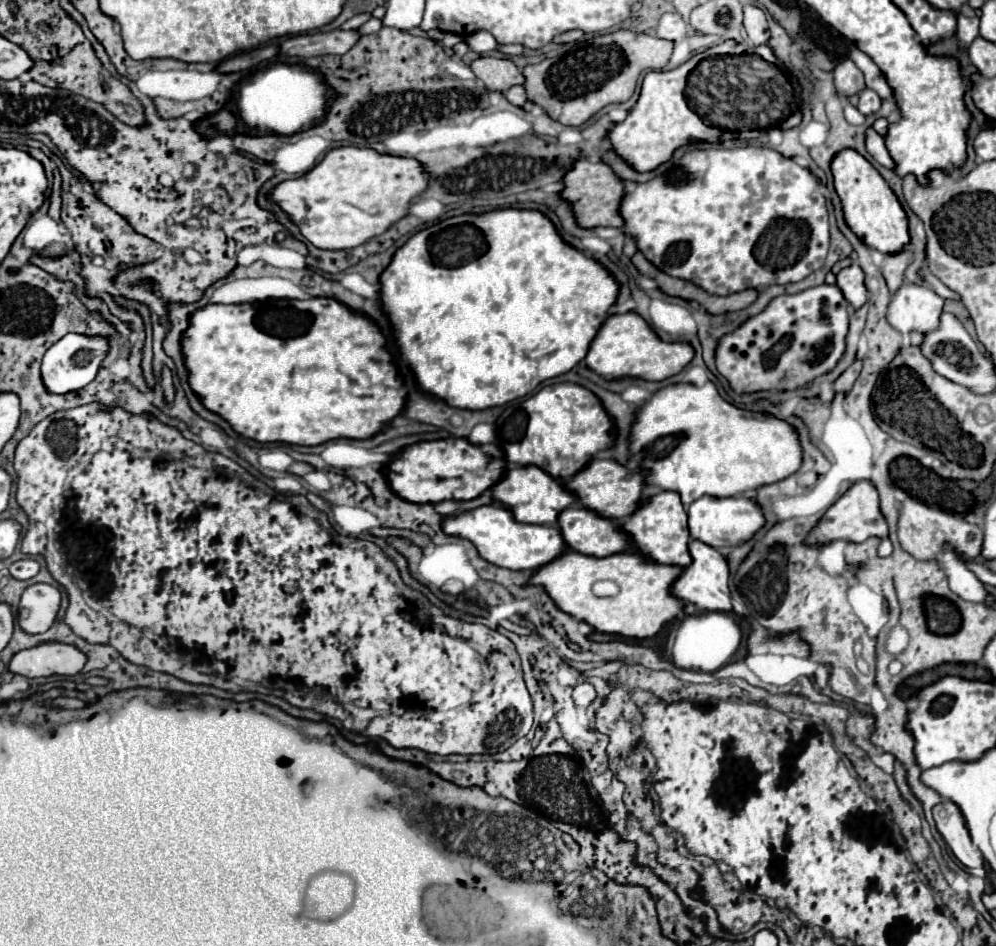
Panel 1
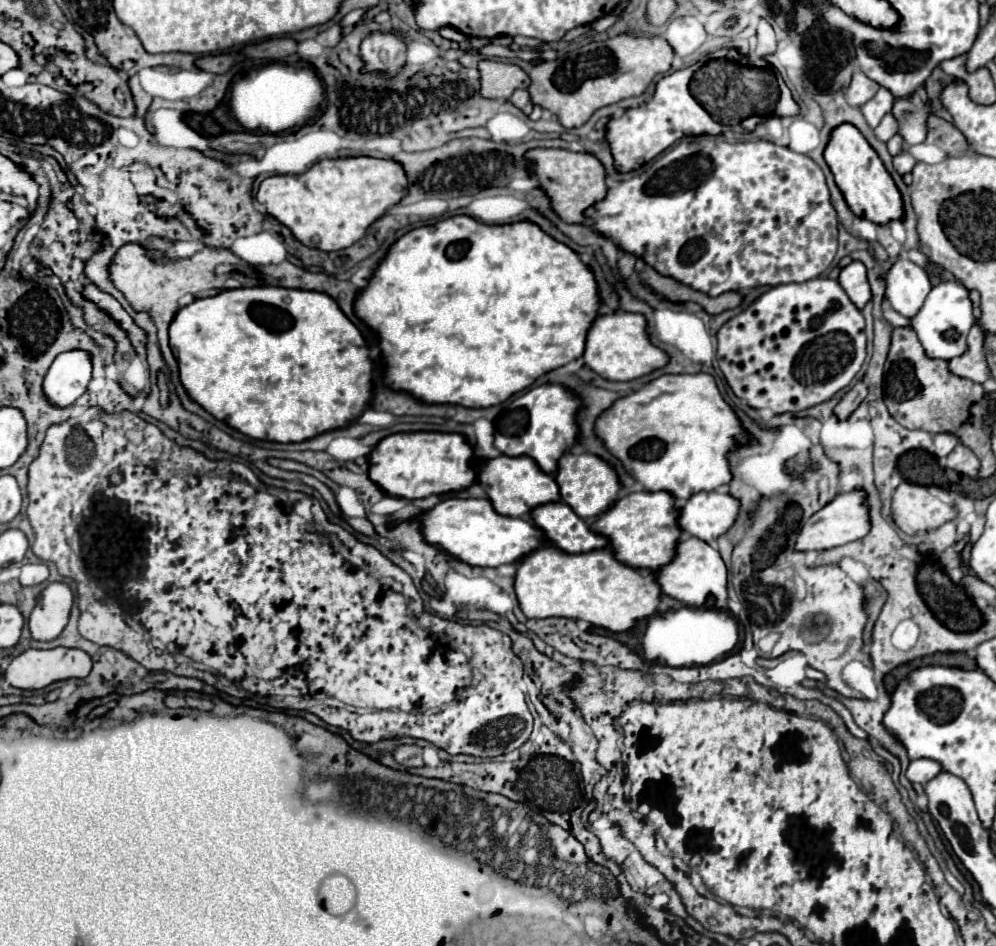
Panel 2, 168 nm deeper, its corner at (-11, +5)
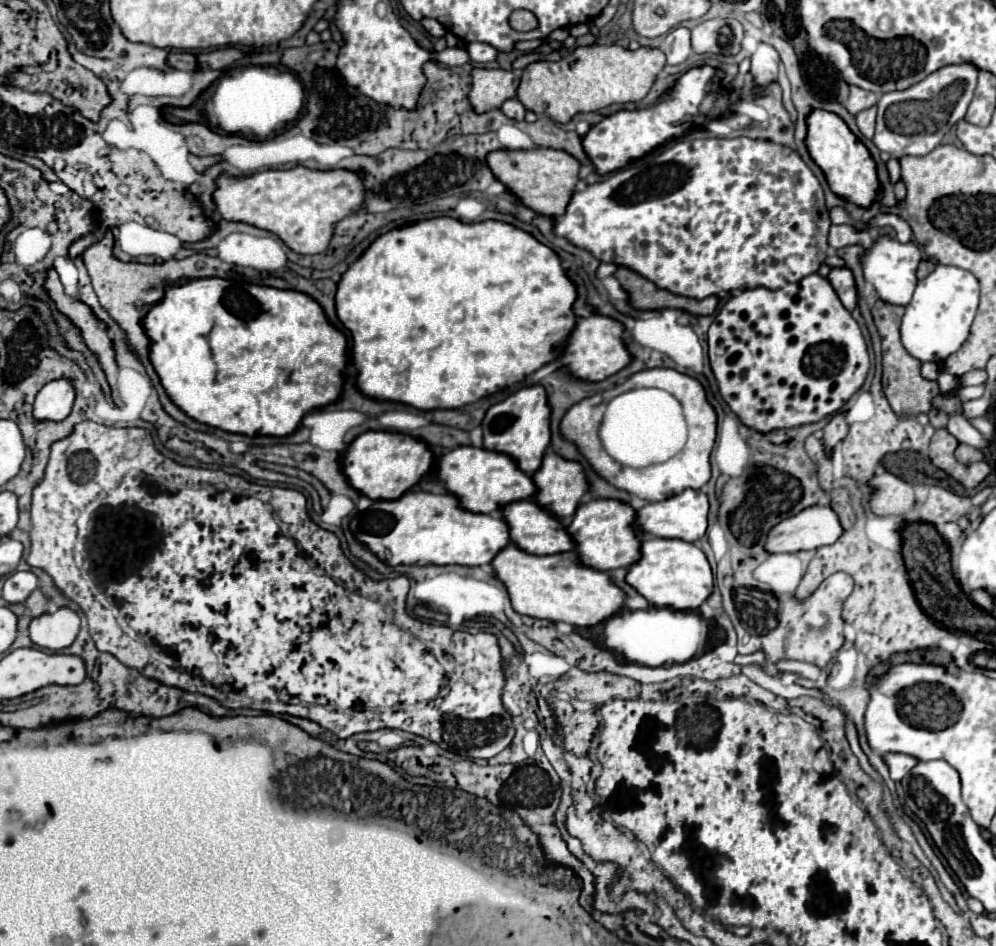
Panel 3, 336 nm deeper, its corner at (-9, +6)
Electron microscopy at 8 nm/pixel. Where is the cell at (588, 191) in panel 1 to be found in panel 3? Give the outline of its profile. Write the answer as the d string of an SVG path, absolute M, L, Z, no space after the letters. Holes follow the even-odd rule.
M534 147L526 151L500 149L490 153L490 157L486 157L486 165L490 165L494 177L528 209L548 217L560 217L564 213L572 197L572 189L578 183L578 171L580 171L580 163L566 151L546 147Z

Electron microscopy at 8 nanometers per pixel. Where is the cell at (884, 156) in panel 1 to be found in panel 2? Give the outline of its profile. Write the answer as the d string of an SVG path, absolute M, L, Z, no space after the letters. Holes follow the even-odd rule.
M900 152L898 156L894 156L894 168L896 168L900 174L910 172L914 166L916 166L916 160L914 160L914 156L910 156L908 152Z

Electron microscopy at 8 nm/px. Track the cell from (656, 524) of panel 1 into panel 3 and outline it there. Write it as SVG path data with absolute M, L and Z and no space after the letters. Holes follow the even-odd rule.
M590 499L586 503L580 503L572 517L572 523L566 527L574 541L578 561L598 571L612 571L636 563L640 557L640 539L632 527L634 513L636 511L630 505L612 499Z

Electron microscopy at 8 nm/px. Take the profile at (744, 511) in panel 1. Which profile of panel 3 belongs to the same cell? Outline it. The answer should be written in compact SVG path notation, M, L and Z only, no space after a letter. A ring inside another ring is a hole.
M686 489L674 497L668 497L658 503L648 503L634 515L634 527L640 535L664 537L664 539L682 539L694 543L704 537L708 525L708 497L702 491Z

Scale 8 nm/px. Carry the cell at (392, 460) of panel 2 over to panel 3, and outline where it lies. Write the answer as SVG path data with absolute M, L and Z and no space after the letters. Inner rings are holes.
M366 431L348 445L346 453L342 453L342 473L346 473L346 481L350 481L358 493L370 497L372 501L398 499L416 485L420 477L430 473L432 459L434 453L428 445L424 441L416 441L408 433Z

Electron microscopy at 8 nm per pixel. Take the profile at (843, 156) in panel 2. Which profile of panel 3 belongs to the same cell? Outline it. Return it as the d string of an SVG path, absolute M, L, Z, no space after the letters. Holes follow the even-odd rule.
M814 109L806 117L806 127L808 127L806 139L804 139L806 149L810 157L816 161L816 165L824 171L830 189L848 203L868 207L880 193L876 165L868 149L856 139L856 135L848 129L848 125L836 113Z

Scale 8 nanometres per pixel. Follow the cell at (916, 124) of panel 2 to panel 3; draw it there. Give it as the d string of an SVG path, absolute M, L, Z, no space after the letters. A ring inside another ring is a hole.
M972 63L962 65L946 65L930 77L918 81L910 89L902 89L898 93L884 93L878 101L878 115L876 115L876 133L872 143L880 149L890 153L892 157L900 159L904 155L926 155L934 147L940 145L942 137L964 119L966 109L972 101L976 89L978 69Z

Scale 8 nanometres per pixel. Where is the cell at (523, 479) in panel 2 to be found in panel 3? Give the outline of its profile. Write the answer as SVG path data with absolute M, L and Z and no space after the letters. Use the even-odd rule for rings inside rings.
M460 445L436 457L432 477L444 483L448 493L454 493L454 497L462 501L462 509L470 509L472 513L498 513L504 505L520 499L530 499L536 491L534 481L522 473L510 457L472 445Z

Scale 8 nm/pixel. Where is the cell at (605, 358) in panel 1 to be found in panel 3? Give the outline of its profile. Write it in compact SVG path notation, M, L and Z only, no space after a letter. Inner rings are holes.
M594 313L586 319L578 319L564 345L562 355L558 355L558 361L562 361L562 365L576 379L604 381L606 377L618 373L622 367L626 367L630 363L630 355L620 339L620 333L622 333L622 325L610 317Z

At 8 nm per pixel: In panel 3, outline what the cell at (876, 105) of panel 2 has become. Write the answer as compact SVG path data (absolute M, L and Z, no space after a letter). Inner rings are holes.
M876 107L872 109L866 109L866 111L860 111L856 115L856 125L860 129L860 133L868 139L872 139L874 135L874 125L876 125Z

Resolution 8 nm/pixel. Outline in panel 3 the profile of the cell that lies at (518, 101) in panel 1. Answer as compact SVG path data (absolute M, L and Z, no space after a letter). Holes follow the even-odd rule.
M508 99L502 107L502 113L508 117L508 119L514 119L514 121L524 121L524 105L518 101L518 99Z

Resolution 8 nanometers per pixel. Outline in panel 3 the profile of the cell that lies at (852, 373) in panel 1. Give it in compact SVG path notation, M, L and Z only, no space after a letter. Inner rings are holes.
M834 415L832 421L822 429L824 437L822 437L822 443L824 443L824 451L830 455L832 449L846 437L848 433L848 425L844 421L844 415Z

